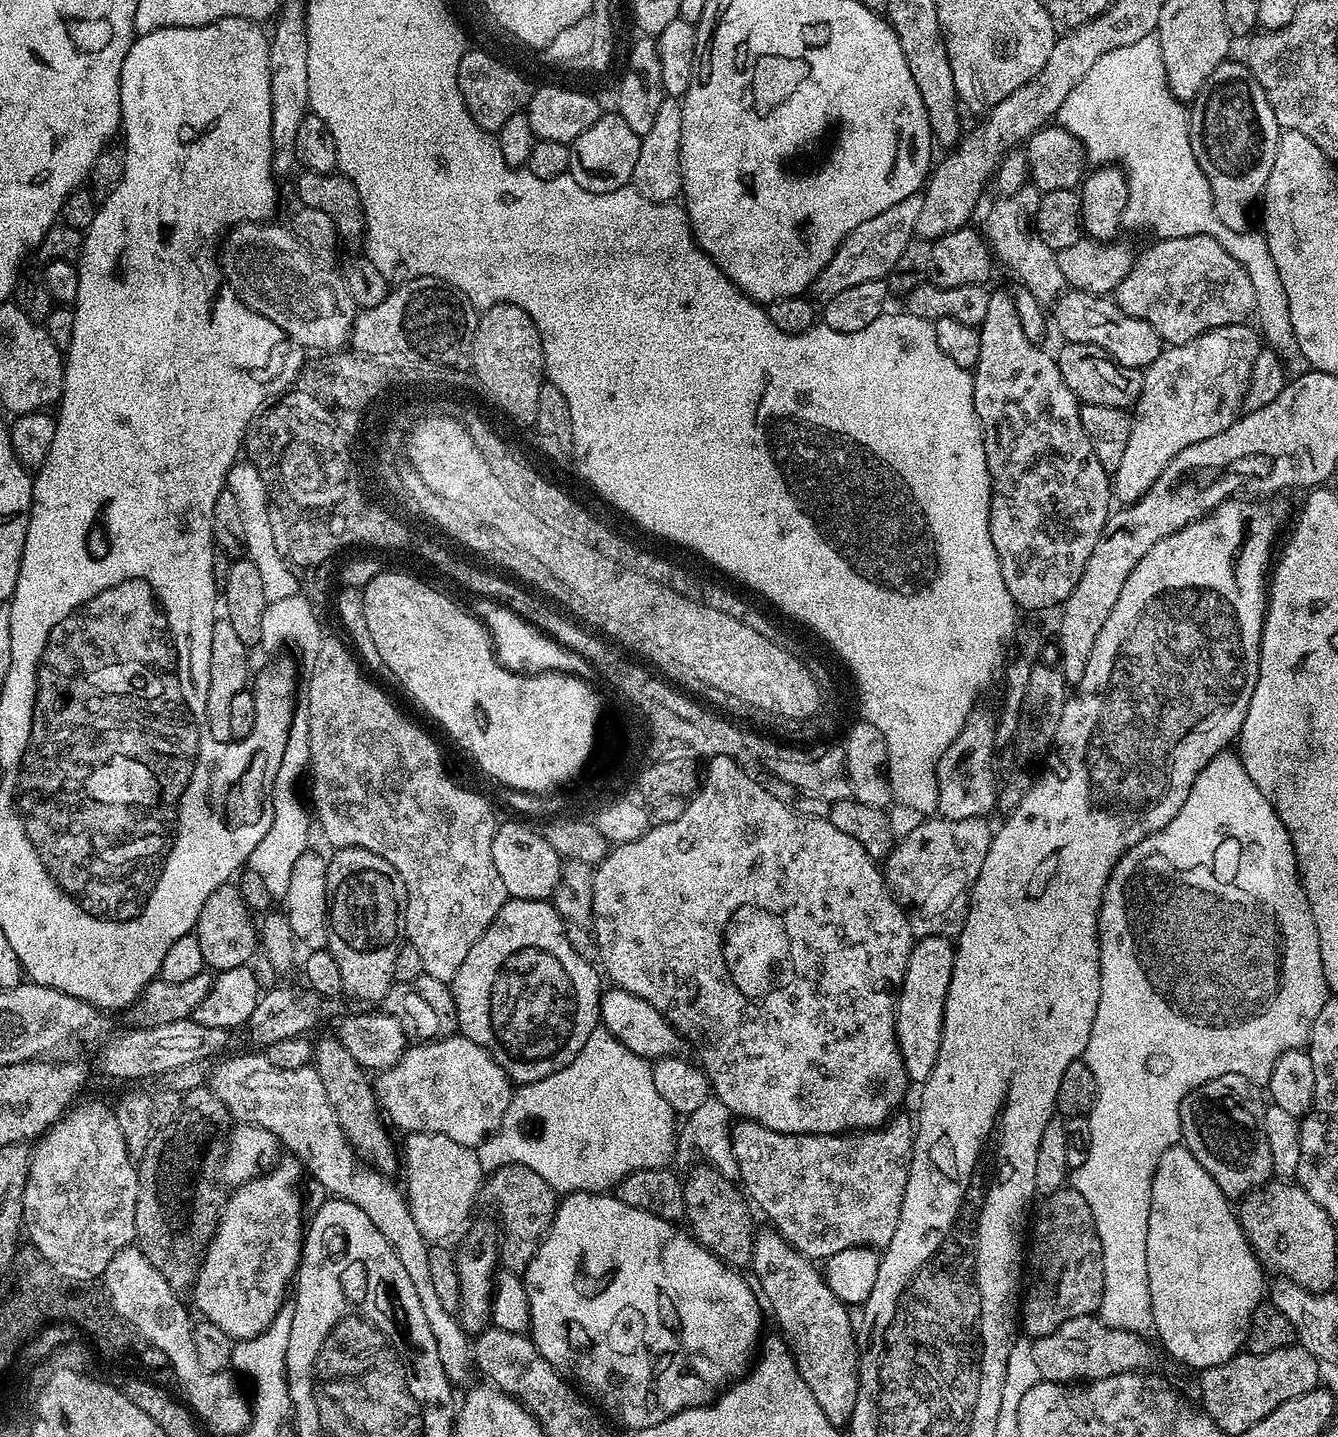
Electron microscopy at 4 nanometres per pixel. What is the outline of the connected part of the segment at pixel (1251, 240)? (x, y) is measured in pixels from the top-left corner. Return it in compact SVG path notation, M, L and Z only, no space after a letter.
M1154 34L1147 35L1139 42L1134 42L1132 46L1122 46L1117 50L1112 50L1109 54L1104 54L1102 58L1098 58L1097 62L1090 68L1090 71L1077 86L1074 86L1070 94L1066 96L1066 101L1062 102L1062 106L1056 115L1056 122L1059 127L1066 129L1079 143L1083 146L1085 157L1089 163L1096 166L1119 166L1125 171L1127 178L1128 194L1127 206L1123 212L1123 225L1134 230L1146 230L1152 232L1157 239L1169 240L1170 238L1186 238L1186 237L1210 237L1214 238L1222 246L1222 250L1226 250L1226 254L1230 254L1230 258L1234 258L1246 270L1246 274L1250 274L1250 282L1254 282L1254 294L1256 295L1256 310L1254 313L1254 324L1258 329L1263 343L1267 347L1280 356L1284 367L1289 373L1299 374L1309 367L1306 357L1300 354L1300 347L1294 338L1294 326L1290 326L1290 302L1286 302L1286 289L1282 286L1282 278L1278 278L1278 266L1274 266L1274 258L1270 254L1270 246L1264 241L1263 235L1254 234L1255 231L1235 232L1230 230L1230 226L1222 226L1222 222L1218 219L1218 214L1214 210L1214 194L1210 190L1210 182L1206 178L1206 174L1202 173L1202 168L1198 166L1197 159L1194 157L1193 146L1191 142L1191 123L1190 114L1185 103L1170 91L1168 79L1165 78L1165 64L1161 61L1160 40Z

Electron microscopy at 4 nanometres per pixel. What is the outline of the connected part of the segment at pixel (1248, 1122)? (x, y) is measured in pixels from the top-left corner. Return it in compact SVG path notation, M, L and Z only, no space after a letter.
M1222 1074L1222 1078L1214 1078L1186 1094L1180 1107L1180 1139L1185 1148L1202 1162L1206 1174L1218 1182L1218 1186L1229 1198L1243 1198L1255 1188L1269 1183L1273 1179L1270 1162L1270 1142L1266 1142L1266 1134L1262 1123L1262 1104L1256 1101L1252 1093L1253 1081L1238 1074Z

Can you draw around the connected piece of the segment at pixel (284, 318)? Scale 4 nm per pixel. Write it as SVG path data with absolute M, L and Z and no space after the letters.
M245 220L227 229L222 244L222 272L227 287L236 291L236 297L248 308L270 318L280 327L293 345L320 350L340 350L349 343L352 323L358 311L350 290L344 284L343 275L323 264L304 243L293 234L291 227L284 228L277 222Z

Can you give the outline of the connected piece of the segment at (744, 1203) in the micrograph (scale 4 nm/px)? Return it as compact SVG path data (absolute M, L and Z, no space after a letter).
M712 1166L694 1169L692 1177L683 1181L684 1216L688 1220L687 1227L693 1240L697 1240L724 1263L731 1264L737 1270L744 1270L751 1265L754 1250L754 1227L752 1216L748 1213L750 1204L745 1193L728 1179L725 1173Z

